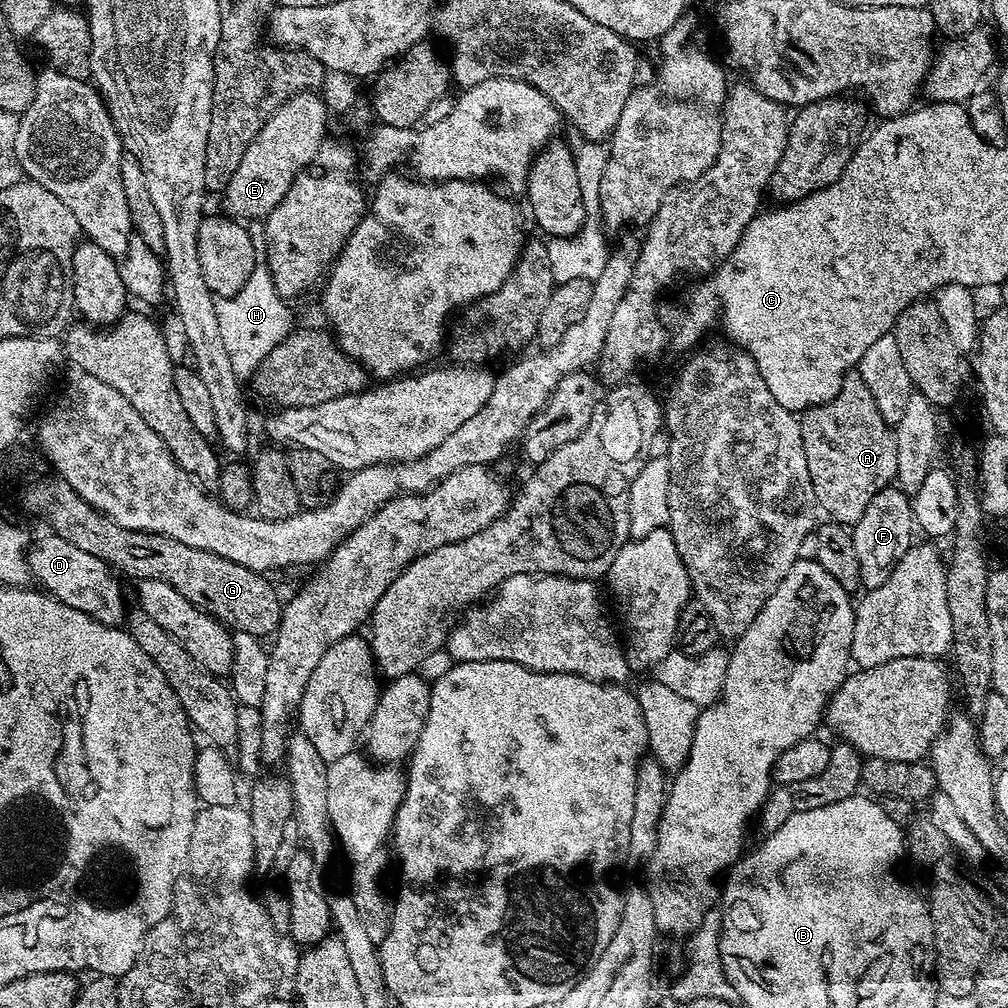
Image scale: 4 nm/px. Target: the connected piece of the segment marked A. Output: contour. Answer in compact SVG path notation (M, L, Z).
M849 374L830 402L803 409L799 422L806 470L810 470L816 504L821 509L824 507L835 523L855 525L866 506L870 506L870 498L889 487L902 468L889 421L878 410L866 382L862 382L859 375Z

